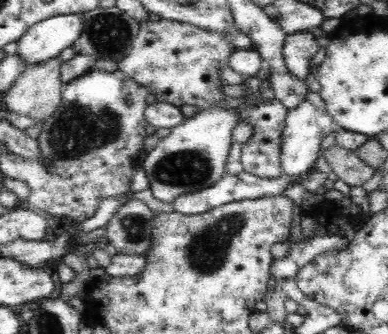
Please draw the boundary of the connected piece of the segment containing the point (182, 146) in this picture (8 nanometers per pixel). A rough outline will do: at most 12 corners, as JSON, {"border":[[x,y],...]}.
{"border":[[143,21],[117,70],[198,108],[142,163],[172,204],[226,174],[230,34]]}

